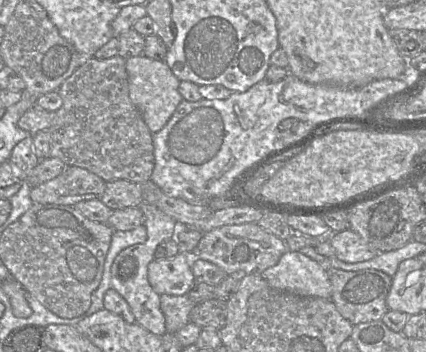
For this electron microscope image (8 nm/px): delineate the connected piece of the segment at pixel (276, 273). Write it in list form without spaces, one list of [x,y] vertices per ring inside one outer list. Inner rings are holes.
[[[287,250],[278,263],[261,273],[276,289],[304,297],[330,299],[332,286],[325,266],[299,251]]]

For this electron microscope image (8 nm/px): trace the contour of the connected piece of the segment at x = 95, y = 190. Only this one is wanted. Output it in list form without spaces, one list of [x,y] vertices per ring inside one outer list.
[[[67,166],[60,175],[32,187],[30,198],[33,203],[74,206],[85,200],[100,200],[106,182],[92,172]]]

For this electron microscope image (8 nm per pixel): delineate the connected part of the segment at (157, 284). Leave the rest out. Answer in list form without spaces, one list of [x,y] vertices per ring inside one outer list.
[[[178,253],[174,257],[154,258],[148,264],[148,281],[159,295],[182,296],[188,293],[195,277],[191,270],[191,257]]]

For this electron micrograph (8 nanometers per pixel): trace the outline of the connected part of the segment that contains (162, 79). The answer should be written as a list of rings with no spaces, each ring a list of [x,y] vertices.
[[[144,55],[126,59],[126,71],[130,100],[154,134],[166,125],[179,103],[184,99],[178,89],[180,80],[165,62],[156,61]]]

